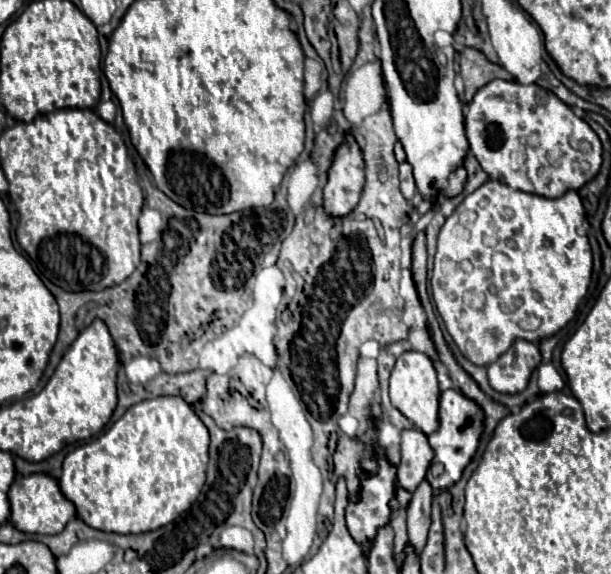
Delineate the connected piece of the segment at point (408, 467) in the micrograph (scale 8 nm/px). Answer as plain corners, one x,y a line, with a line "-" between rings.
404,430
402,432
402,462
396,470
396,484
408,492
414,492
416,486
426,478
426,470
434,458
428,438
422,432

